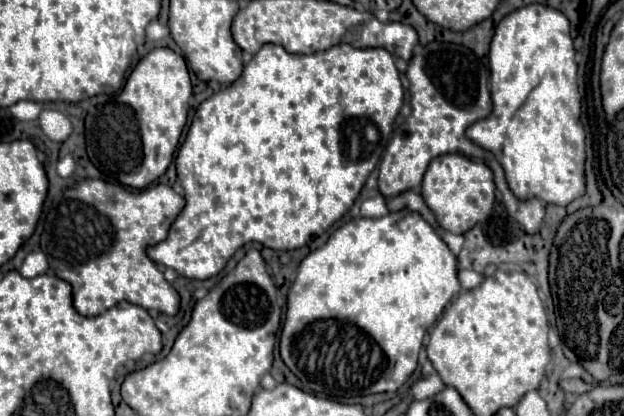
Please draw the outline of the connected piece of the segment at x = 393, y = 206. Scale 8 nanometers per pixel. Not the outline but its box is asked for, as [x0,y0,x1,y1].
[387,190,439,228]

